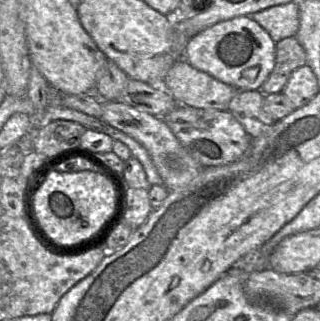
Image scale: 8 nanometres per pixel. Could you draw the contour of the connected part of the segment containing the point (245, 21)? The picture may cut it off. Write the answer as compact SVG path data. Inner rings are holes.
M238 16L216 23L191 37L183 59L237 91L256 91L274 69L275 46L268 32L257 22L248 16Z

